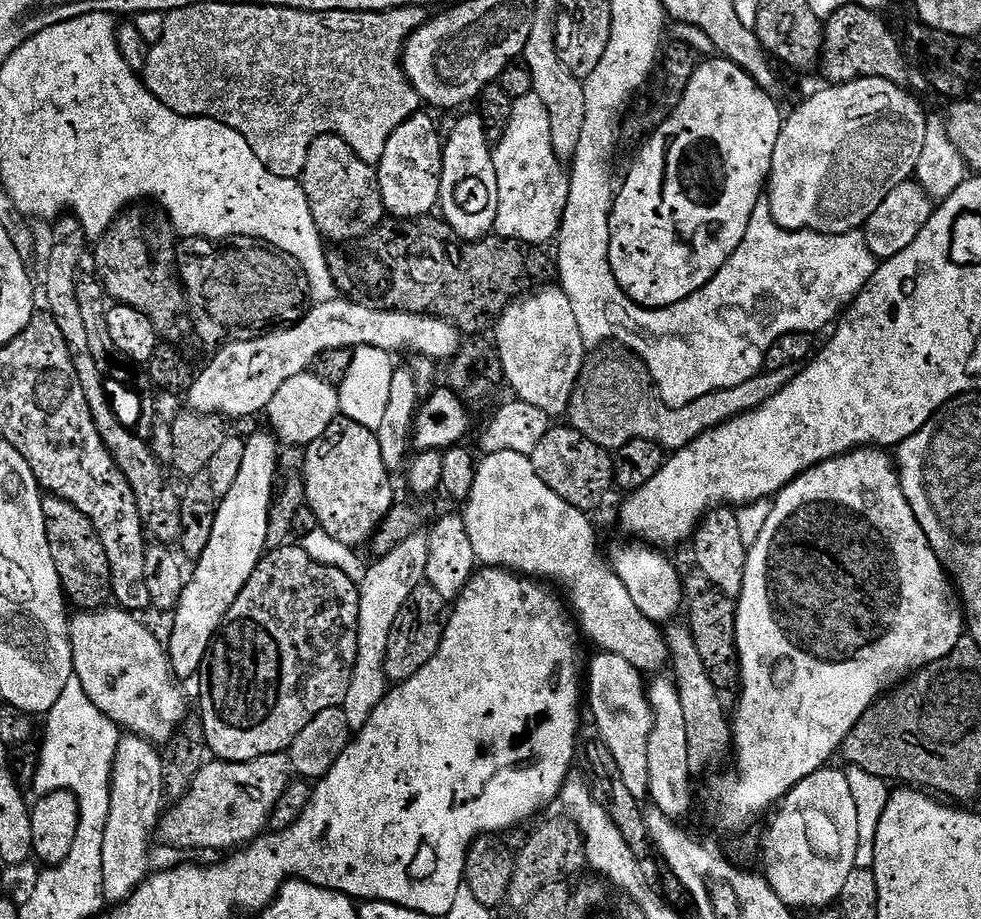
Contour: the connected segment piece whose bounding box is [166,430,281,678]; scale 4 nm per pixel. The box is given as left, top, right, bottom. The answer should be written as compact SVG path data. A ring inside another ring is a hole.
M265 430L265 432L256 432L251 437L250 435L245 439L244 445L248 451L242 458L242 466L238 473L237 480L234 481L234 486L230 486L230 494L226 494L219 501L216 509L216 517L214 518L214 534L210 534L210 546L206 546L206 550L201 554L199 560L195 561L193 570L191 569L190 575L188 576L188 585L184 588L184 593L180 599L180 604L174 610L174 615L171 617L172 620L172 637L166 640L166 647L168 650L168 661L172 663L172 670L176 673L177 677L185 678L184 676L195 677L202 665L204 665L204 659L206 658L206 650L210 646L210 642L216 636L216 632L220 629L220 623L226 618L226 614L230 610L230 606L234 606L234 602L238 598L238 594L242 590L242 586L246 586L246 582L250 578L250 574L254 574L254 570L258 566L258 562L264 557L266 551L266 534L268 533L268 519L270 518L270 506L272 505L272 494L276 486L276 467L280 465L280 453L281 449L278 445L278 440L271 431Z

